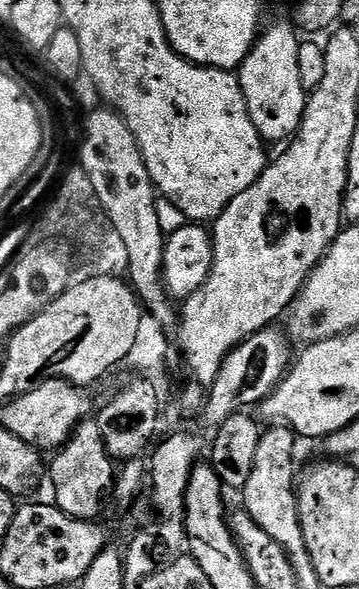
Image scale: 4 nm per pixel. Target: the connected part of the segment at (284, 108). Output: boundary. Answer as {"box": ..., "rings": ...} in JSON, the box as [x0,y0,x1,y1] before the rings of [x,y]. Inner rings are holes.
{"box":[236,22,308,143],"rings":[[[286,22],[268,26],[259,33],[254,47],[236,73],[244,92],[244,100],[248,104],[248,116],[252,116],[252,124],[256,124],[256,132],[262,137],[263,143],[285,143],[297,135],[308,97],[304,84],[300,84],[300,34],[293,25],[290,27]]]}

